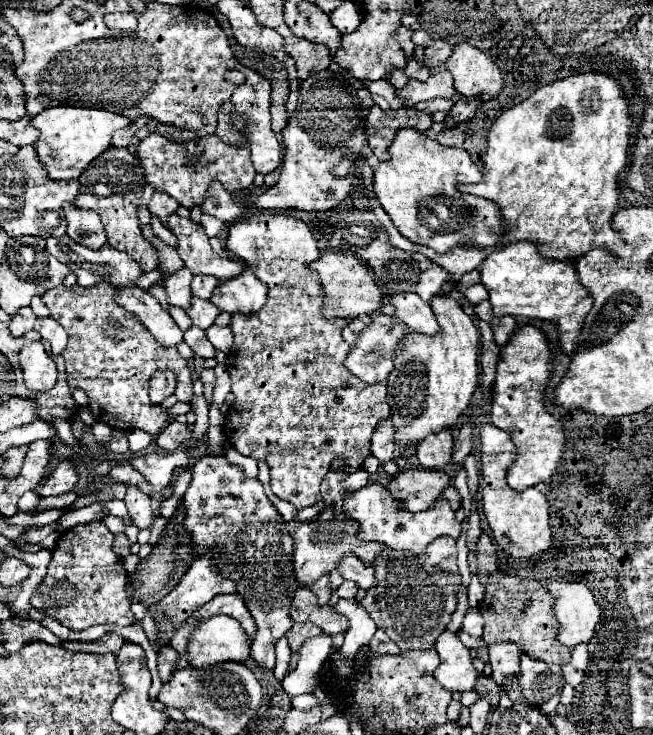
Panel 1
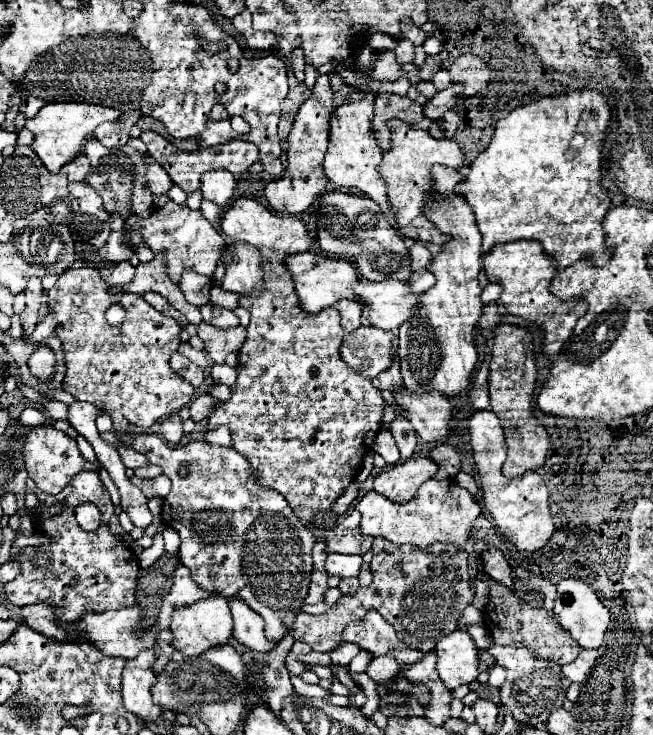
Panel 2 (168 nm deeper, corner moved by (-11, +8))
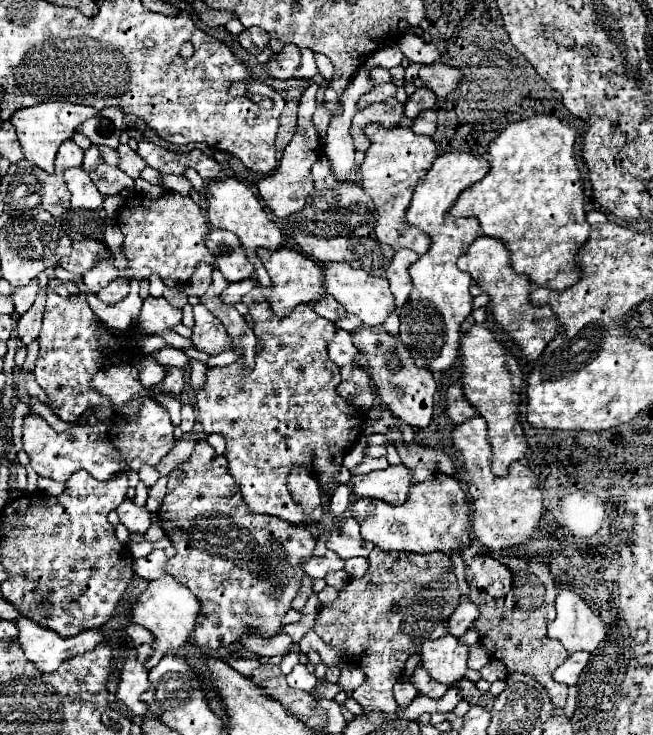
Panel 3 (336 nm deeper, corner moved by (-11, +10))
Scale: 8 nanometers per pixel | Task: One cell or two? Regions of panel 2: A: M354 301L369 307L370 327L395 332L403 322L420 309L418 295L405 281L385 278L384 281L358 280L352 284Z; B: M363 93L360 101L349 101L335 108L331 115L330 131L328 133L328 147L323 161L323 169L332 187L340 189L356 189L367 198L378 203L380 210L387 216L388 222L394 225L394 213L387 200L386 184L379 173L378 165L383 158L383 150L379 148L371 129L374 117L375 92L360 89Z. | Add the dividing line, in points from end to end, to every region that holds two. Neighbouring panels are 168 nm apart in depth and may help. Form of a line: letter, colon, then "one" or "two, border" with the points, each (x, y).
A: one
B: one

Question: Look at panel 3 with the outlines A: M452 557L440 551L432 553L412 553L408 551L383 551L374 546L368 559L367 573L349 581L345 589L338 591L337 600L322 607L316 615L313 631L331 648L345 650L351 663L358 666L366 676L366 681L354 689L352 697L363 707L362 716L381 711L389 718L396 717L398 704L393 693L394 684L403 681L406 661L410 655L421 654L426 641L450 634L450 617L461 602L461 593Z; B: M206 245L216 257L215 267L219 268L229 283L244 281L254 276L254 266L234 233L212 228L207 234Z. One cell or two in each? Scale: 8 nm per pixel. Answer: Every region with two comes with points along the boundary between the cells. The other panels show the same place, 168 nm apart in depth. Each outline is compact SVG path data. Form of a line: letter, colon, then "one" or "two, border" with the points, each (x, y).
A: one
B: one

